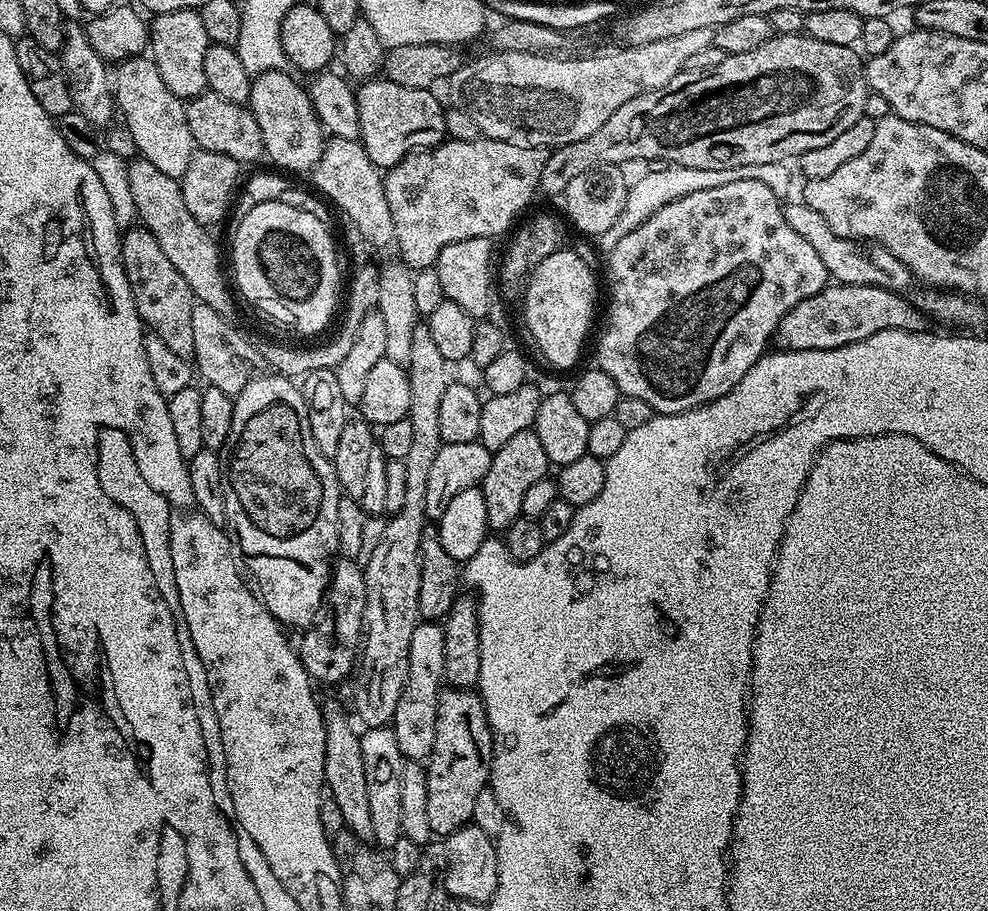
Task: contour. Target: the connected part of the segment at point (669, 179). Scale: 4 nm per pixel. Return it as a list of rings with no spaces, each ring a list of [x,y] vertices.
[[[784,162],[738,166],[734,170],[694,170],[694,166],[678,166],[677,164],[653,167],[656,168],[653,172],[648,172],[645,176],[640,176],[637,180],[633,179],[629,183],[626,206],[622,206],[622,214],[618,214],[618,218],[614,222],[614,226],[610,226],[610,230],[606,230],[598,237],[601,253],[612,252],[618,241],[626,238],[626,234],[630,234],[630,230],[638,230],[638,226],[642,226],[642,222],[646,222],[646,218],[650,218],[650,214],[662,210],[662,206],[666,206],[678,198],[686,198],[686,194],[695,194],[698,190],[710,190],[714,186],[722,186],[726,182],[735,180],[753,180],[770,186],[770,190],[774,190],[777,196],[787,197],[788,167],[789,165]]]

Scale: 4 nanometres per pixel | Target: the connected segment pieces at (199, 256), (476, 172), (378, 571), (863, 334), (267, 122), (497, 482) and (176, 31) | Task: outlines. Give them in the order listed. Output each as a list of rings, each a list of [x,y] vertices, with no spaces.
[[[141,156],[128,162],[127,174],[139,221],[158,239],[158,244],[165,251],[166,258],[170,259],[186,279],[193,297],[199,303],[210,306],[212,310],[231,317],[234,302],[224,278],[220,250],[209,233],[211,231],[200,224],[187,209],[179,181],[164,174],[158,166],[151,165]]]
[[[448,138],[445,139],[443,144],[439,144],[437,148],[426,148],[418,152],[412,152],[406,158],[402,158],[402,162],[398,162],[393,168],[387,169],[386,175],[383,177],[386,202],[390,202],[390,218],[394,218],[394,230],[396,231],[395,247],[397,249],[400,248],[399,259],[413,270],[430,268],[435,265],[438,254],[442,254],[442,250],[446,246],[450,246],[450,242],[462,242],[466,238],[497,238],[496,236],[502,235],[504,231],[507,233],[517,223],[518,217],[521,215],[519,212],[531,202],[532,195],[537,195],[545,155],[545,149],[523,148],[501,140],[490,140],[487,138],[454,140]]]
[[[417,323],[414,338],[410,345],[410,362],[406,366],[410,378],[410,410],[406,419],[411,427],[410,454],[403,460],[406,466],[406,498],[396,512],[387,517],[382,530],[382,542],[374,546],[374,554],[363,565],[366,578],[366,610],[364,611],[364,630],[362,643],[358,653],[358,667],[354,672],[356,689],[352,696],[356,699],[356,712],[360,720],[368,728],[382,728],[391,725],[394,710],[398,706],[398,698],[402,698],[404,683],[408,677],[408,659],[410,658],[410,637],[414,634],[416,625],[422,617],[418,606],[418,590],[420,589],[420,540],[426,535],[426,485],[434,458],[438,455],[441,438],[438,434],[438,409],[450,383],[448,376],[449,361],[442,358],[434,337],[430,335],[427,323]]]
[[[835,282],[829,283],[818,294],[814,294],[810,298],[802,298],[802,302],[798,302],[798,306],[794,306],[782,318],[782,322],[778,322],[776,327],[776,335],[774,337],[774,344],[777,349],[787,350],[793,352],[794,350],[830,350],[838,346],[846,346],[854,342],[862,342],[862,338],[870,338],[870,334],[878,334],[882,330],[902,330],[906,329],[907,332],[927,332],[930,328],[930,321],[925,316],[922,310],[918,310],[912,305],[911,299],[907,295],[894,292],[889,288],[879,288],[878,286],[870,286],[869,284],[838,284]]]
[[[279,68],[254,76],[247,107],[251,108],[254,118],[258,118],[258,126],[262,130],[264,156],[272,159],[277,164],[273,165],[285,173],[308,174],[322,158],[326,133],[318,122],[318,114],[314,114],[307,87],[303,83],[300,85],[291,74],[293,75],[291,71]]]
[[[529,430],[509,438],[506,446],[492,453],[490,470],[486,470],[486,478],[479,490],[486,498],[486,522],[493,533],[502,534],[522,516],[522,501],[530,491],[530,485],[538,482],[538,478],[548,476],[550,465],[546,458],[546,450],[542,450],[542,442],[538,442],[538,434]]]
[[[179,8],[173,12],[162,12],[150,24],[150,58],[156,63],[162,82],[174,94],[185,102],[208,91],[206,82],[206,50],[209,41],[202,18],[195,8]]]

